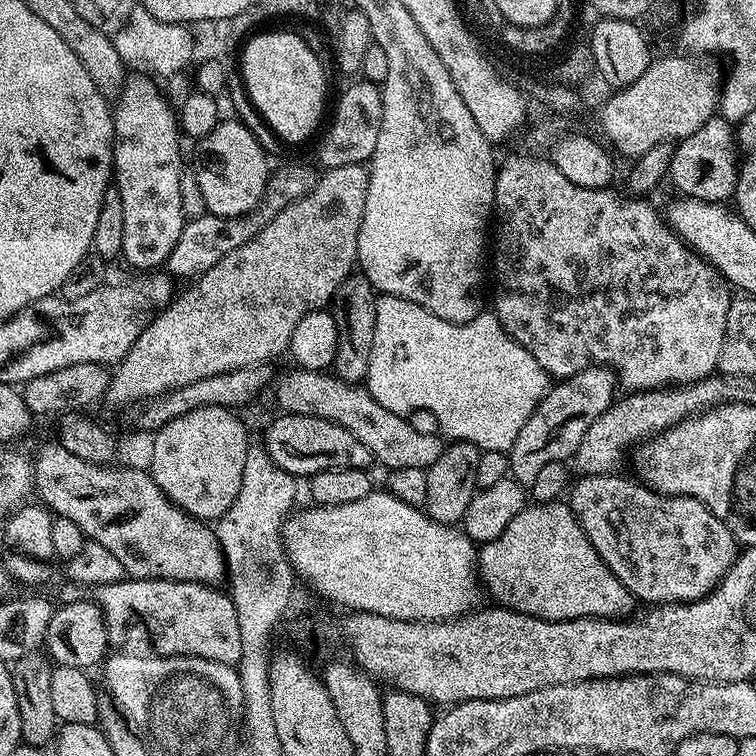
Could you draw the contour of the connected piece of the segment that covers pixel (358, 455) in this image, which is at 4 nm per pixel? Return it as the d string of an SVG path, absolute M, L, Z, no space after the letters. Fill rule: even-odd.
M277 415L277 420L264 432L262 447L282 470L297 478L310 478L322 470L339 468L367 469L373 463L370 450L342 426L317 416Z

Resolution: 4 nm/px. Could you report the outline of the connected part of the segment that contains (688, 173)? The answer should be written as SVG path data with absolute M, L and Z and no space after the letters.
M713 118L707 120L694 134L690 134L685 140L679 141L672 152L672 161L667 179L672 180L672 184L677 188L681 197L698 199L704 203L724 204L731 201L736 194L736 183L740 177L740 164L738 156L738 145L736 143L736 134L733 125L723 118Z

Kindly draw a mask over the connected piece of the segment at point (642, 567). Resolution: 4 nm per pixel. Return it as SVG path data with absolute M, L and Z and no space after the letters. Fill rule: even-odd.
M621 474L580 476L570 488L570 507L590 538L590 546L598 550L602 562L630 590L637 601L648 606L690 604L710 595L738 557L738 541L732 532L702 502L689 496L663 496L643 482L635 484Z

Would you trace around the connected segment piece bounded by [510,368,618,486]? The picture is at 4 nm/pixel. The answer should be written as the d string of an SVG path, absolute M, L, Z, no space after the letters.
M587 368L578 374L561 379L542 402L530 414L526 426L518 430L518 438L510 453L510 472L519 484L530 486L534 478L546 466L555 460L565 462L575 457L578 446L586 430L590 430L594 420L611 406L618 396L618 381L610 368Z

